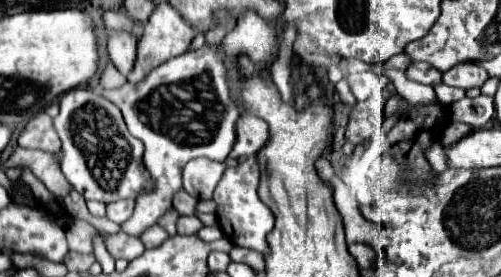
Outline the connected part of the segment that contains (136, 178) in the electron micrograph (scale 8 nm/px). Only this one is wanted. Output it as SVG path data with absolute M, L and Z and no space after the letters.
M72 89L60 99L60 113L54 117L56 133L62 141L62 161L60 169L72 187L84 195L84 199L112 203L118 199L136 197L140 191L150 189L150 175L142 163L142 143L132 137L126 129L124 117L116 105L92 89Z

